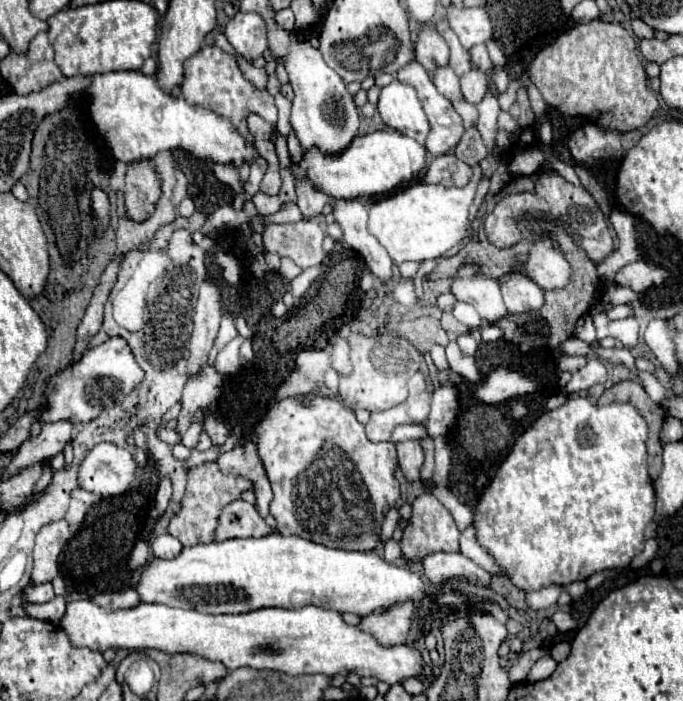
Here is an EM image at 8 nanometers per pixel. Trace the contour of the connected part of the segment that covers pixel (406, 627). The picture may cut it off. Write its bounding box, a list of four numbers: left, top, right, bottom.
[358,600,414,644]

